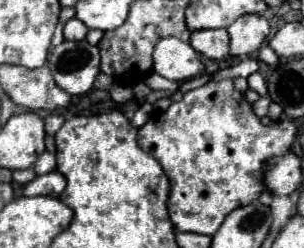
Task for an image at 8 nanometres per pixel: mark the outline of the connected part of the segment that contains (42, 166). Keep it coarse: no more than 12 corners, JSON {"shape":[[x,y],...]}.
{"shape":[[49,151],[35,163],[37,175],[51,173],[55,165],[55,155]]}

